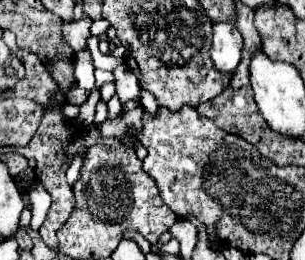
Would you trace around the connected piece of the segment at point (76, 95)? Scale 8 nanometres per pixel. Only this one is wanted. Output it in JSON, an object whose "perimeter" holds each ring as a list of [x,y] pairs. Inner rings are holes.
{"perimeter":[[[74,85],[74,87],[70,87],[70,91],[66,93],[66,99],[68,99],[68,103],[72,103],[72,105],[82,105],[82,103],[88,99],[88,93],[82,91],[78,85]]]}

